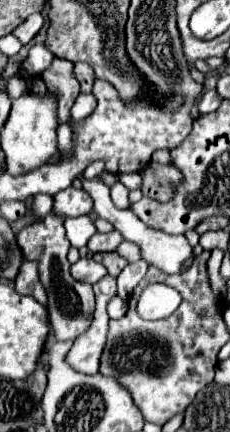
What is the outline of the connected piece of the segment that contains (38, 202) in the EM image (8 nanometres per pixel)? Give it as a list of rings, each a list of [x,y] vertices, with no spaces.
[[[37,194],[34,196],[32,204],[32,214],[38,218],[46,216],[53,208],[53,196]]]

